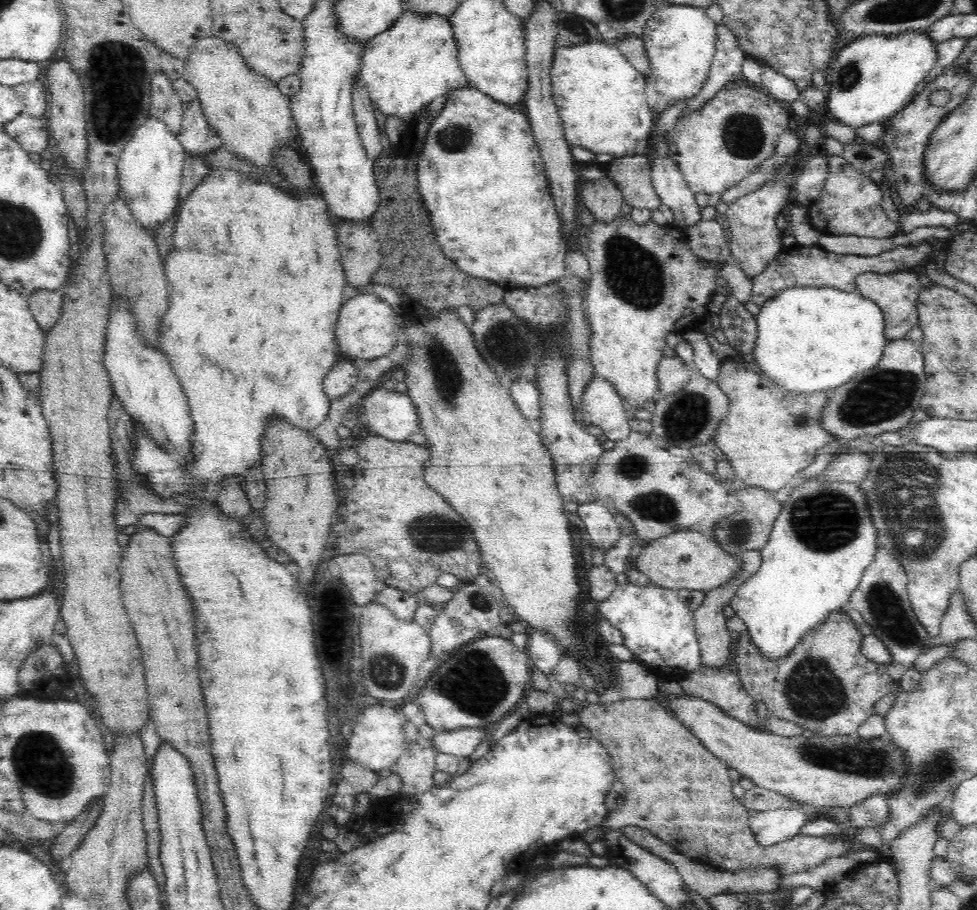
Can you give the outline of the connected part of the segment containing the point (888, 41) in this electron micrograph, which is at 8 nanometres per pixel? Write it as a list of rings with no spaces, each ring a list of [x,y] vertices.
[[[923,29],[900,32],[896,36],[868,34],[841,45],[832,67],[826,70],[825,108],[833,114],[833,120],[854,130],[872,122],[885,122],[912,102],[916,86],[936,64],[937,44],[930,38],[928,29]]]

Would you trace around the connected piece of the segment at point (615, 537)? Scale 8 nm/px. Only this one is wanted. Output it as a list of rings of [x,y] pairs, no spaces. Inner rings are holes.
[[[604,500],[581,503],[577,507],[577,514],[586,526],[589,540],[601,552],[606,553],[621,538],[618,523],[608,511],[608,504]]]

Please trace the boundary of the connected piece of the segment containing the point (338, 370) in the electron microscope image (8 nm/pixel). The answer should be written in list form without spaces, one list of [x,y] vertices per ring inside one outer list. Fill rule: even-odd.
[[[338,361],[324,376],[322,389],[333,400],[338,400],[349,394],[358,382],[358,367],[356,362]]]

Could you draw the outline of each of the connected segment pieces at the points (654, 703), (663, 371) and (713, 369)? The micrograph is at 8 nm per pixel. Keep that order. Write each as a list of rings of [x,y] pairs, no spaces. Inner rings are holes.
[[[528,687],[524,696],[529,708],[528,715],[551,715],[551,712],[556,710],[563,701],[576,703],[577,709],[574,714],[577,714],[581,724],[590,730],[591,738],[598,740],[608,750],[610,756],[618,756],[618,758],[612,758],[612,768],[616,780],[622,782],[625,789],[621,796],[622,807],[616,812],[608,813],[601,825],[581,833],[580,837],[584,842],[592,844],[592,842],[602,840],[606,830],[621,829],[628,825],[637,826],[661,838],[680,854],[705,865],[732,873],[750,871],[752,868],[773,868],[780,871],[782,877],[809,871],[810,868],[824,864],[828,858],[842,856],[853,848],[853,845],[844,838],[800,834],[770,846],[760,845],[750,828],[749,812],[740,802],[737,796],[738,788],[730,779],[731,770],[727,768],[727,764],[706,750],[700,739],[696,738],[687,726],[676,720],[658,697],[628,698],[610,702],[610,704],[597,702],[581,709],[580,706],[584,702],[577,700],[574,690],[571,690],[564,699],[558,698],[554,692],[553,694]]]
[[[664,356],[657,368],[660,395],[670,396],[674,392],[683,391],[684,386],[690,380],[691,370],[692,367],[686,365],[681,358]]]
[[[702,330],[683,331],[682,336],[690,341],[694,347],[693,364],[704,378],[710,382],[718,382],[722,360],[716,356],[716,352],[706,340],[707,335]]]

